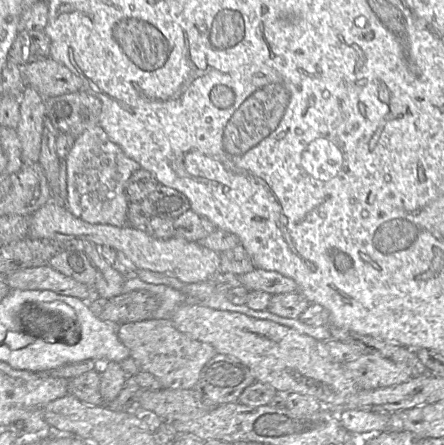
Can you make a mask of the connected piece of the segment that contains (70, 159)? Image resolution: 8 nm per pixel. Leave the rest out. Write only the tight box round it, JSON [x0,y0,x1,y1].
[65,125,140,227]

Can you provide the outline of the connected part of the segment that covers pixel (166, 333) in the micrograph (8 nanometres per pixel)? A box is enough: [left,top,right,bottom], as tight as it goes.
[117,319,217,390]

